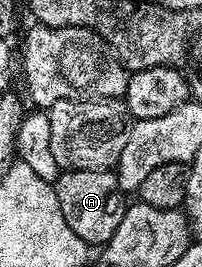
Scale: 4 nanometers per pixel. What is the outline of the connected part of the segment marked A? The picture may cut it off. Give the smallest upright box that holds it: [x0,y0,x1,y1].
[54,170,128,245]

